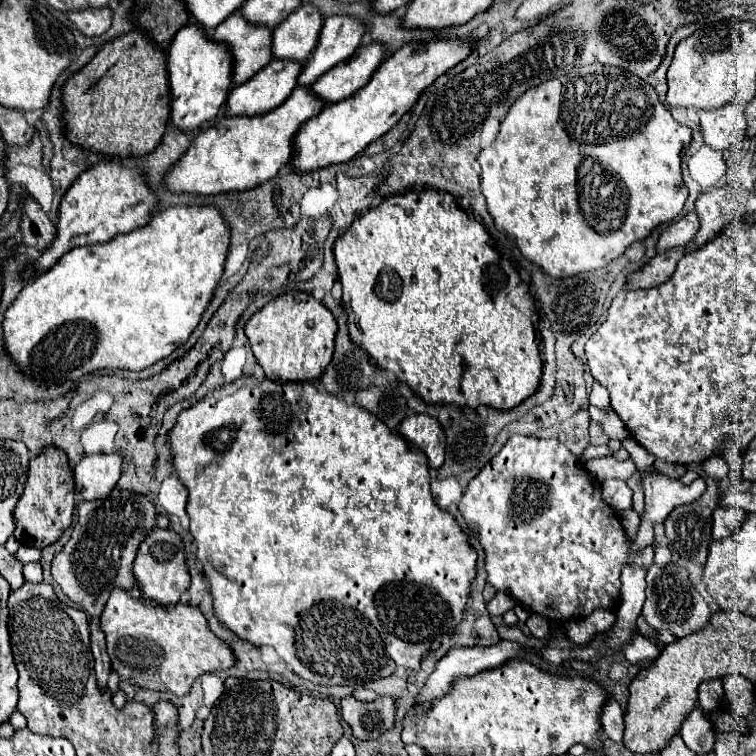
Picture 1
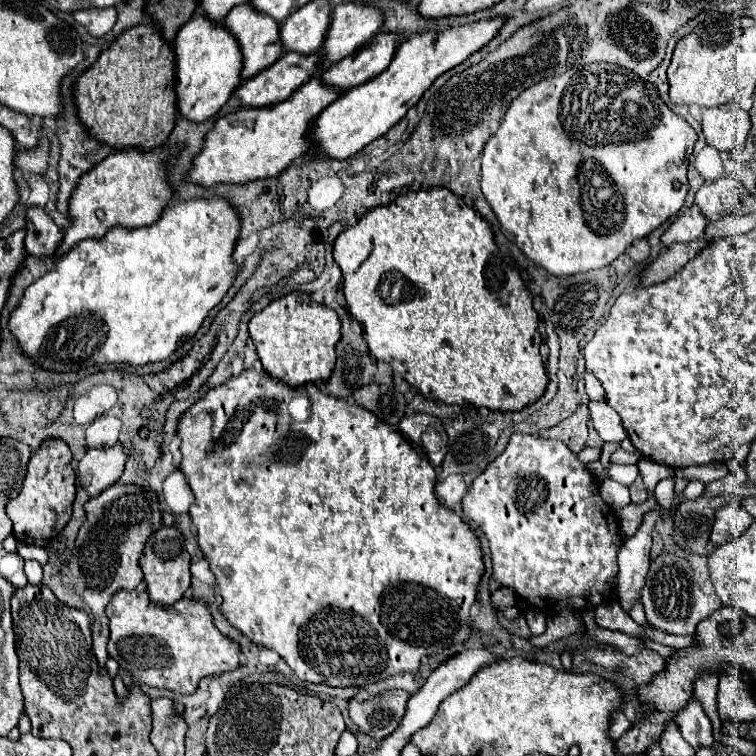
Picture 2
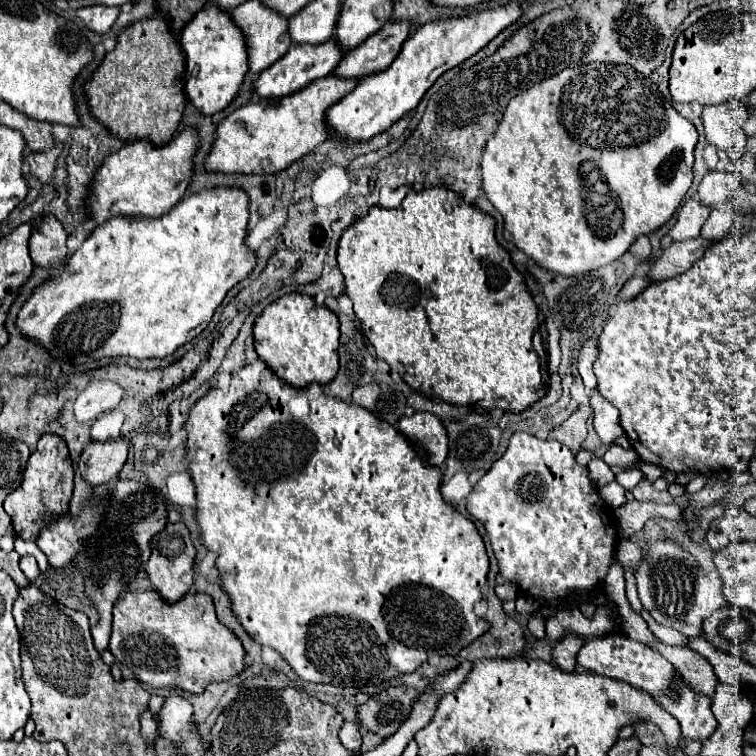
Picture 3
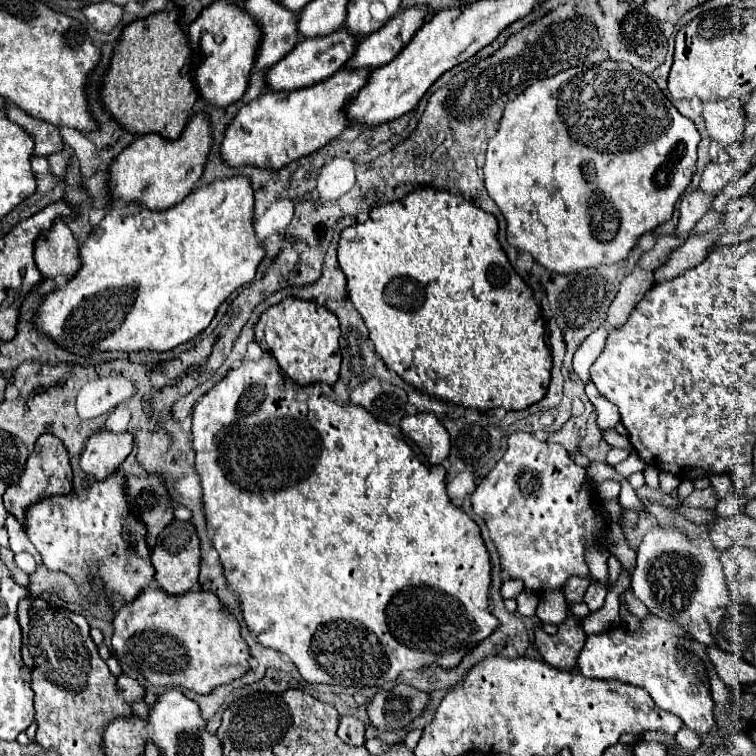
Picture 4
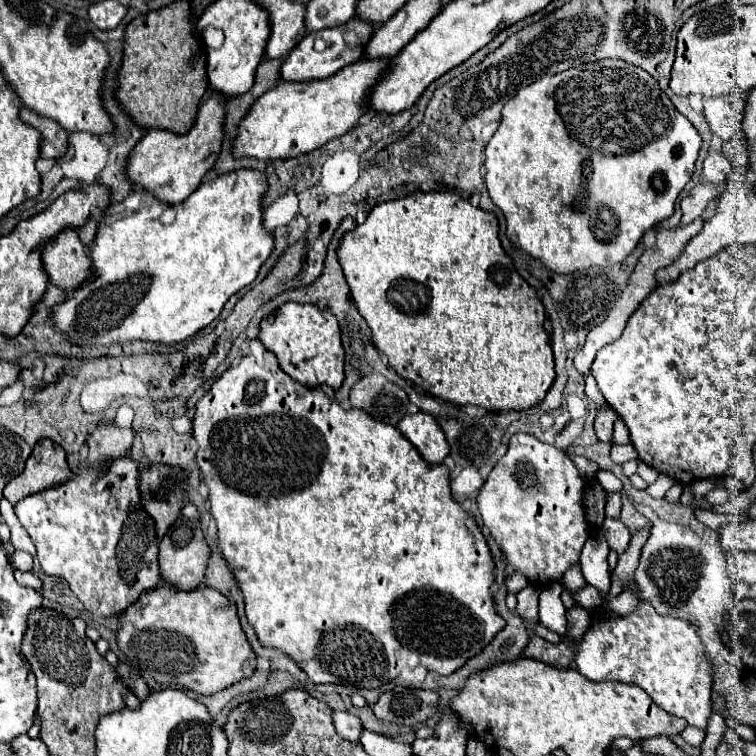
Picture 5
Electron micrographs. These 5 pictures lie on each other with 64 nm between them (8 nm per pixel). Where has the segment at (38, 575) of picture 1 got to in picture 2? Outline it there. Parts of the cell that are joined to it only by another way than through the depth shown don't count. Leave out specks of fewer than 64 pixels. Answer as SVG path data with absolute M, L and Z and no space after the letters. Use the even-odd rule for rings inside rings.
M28 560L26 566L24 566L24 570L26 570L26 576L28 576L30 584L38 584L42 580L42 566L38 562Z

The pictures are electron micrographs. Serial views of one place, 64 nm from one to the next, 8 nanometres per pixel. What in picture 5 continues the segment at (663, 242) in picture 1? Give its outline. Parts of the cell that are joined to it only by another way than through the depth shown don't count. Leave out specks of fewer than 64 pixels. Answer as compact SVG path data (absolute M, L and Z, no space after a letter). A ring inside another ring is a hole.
M700 182L690 190L686 198L682 198L680 208L682 208L682 226L688 226L692 220L696 220L708 206L710 200L720 196L724 192L724 184L720 186L708 186L706 182Z

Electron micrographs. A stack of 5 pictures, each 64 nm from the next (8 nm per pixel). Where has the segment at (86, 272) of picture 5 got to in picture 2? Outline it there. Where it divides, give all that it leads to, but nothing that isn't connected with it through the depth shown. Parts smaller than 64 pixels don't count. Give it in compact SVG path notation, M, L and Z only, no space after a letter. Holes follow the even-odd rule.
M38 206L30 208L26 218L28 218L28 222L26 222L26 228L24 228L26 230L24 244L26 244L28 254L40 256L40 258L52 256L56 246L58 246L58 242L62 240L62 230Z

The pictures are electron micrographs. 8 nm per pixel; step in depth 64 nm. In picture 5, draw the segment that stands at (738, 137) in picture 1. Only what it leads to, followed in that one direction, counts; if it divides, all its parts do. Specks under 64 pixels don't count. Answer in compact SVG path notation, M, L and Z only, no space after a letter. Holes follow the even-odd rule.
M742 94L704 98L704 116L712 134L730 142L742 130L744 106L746 100Z

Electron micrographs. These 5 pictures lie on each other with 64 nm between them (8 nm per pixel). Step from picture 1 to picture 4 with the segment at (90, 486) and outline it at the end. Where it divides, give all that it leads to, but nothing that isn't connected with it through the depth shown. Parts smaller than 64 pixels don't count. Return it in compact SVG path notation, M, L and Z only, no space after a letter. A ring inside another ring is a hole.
M96 432L88 438L80 456L80 468L96 482L112 476L132 450L132 434Z

